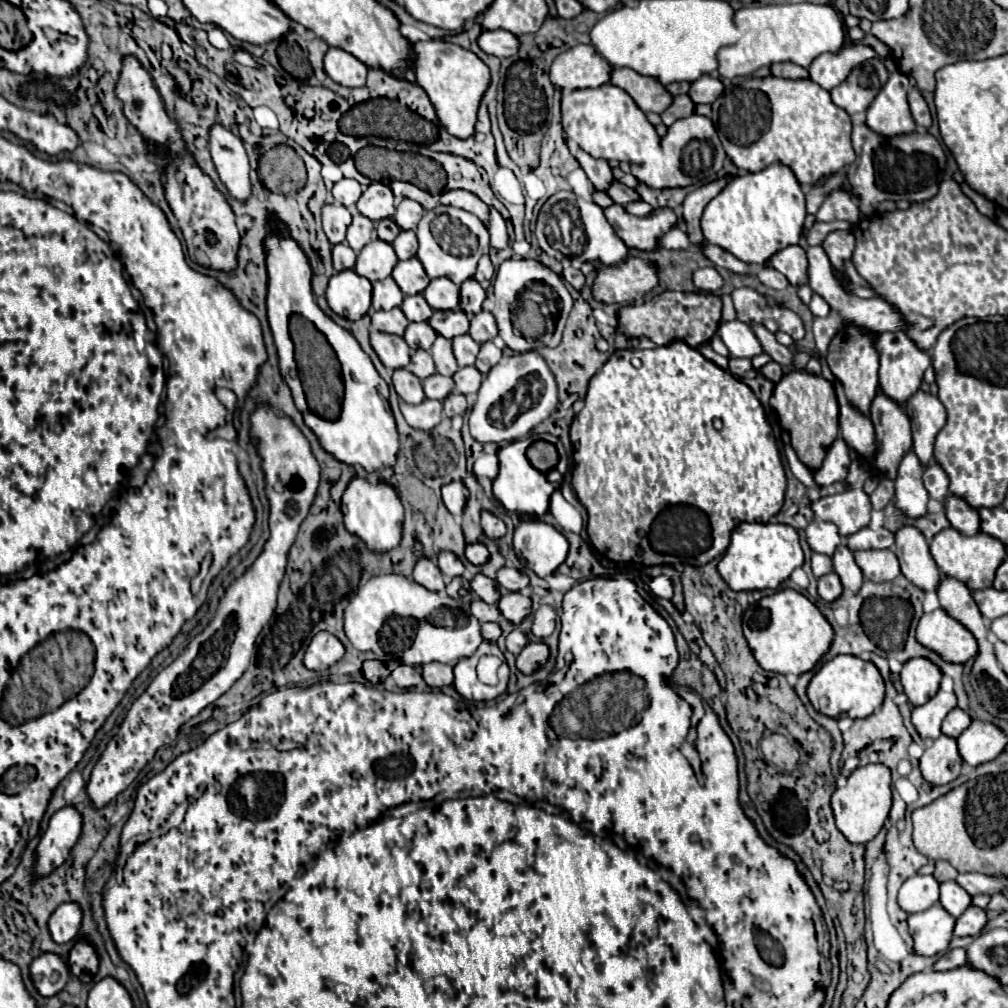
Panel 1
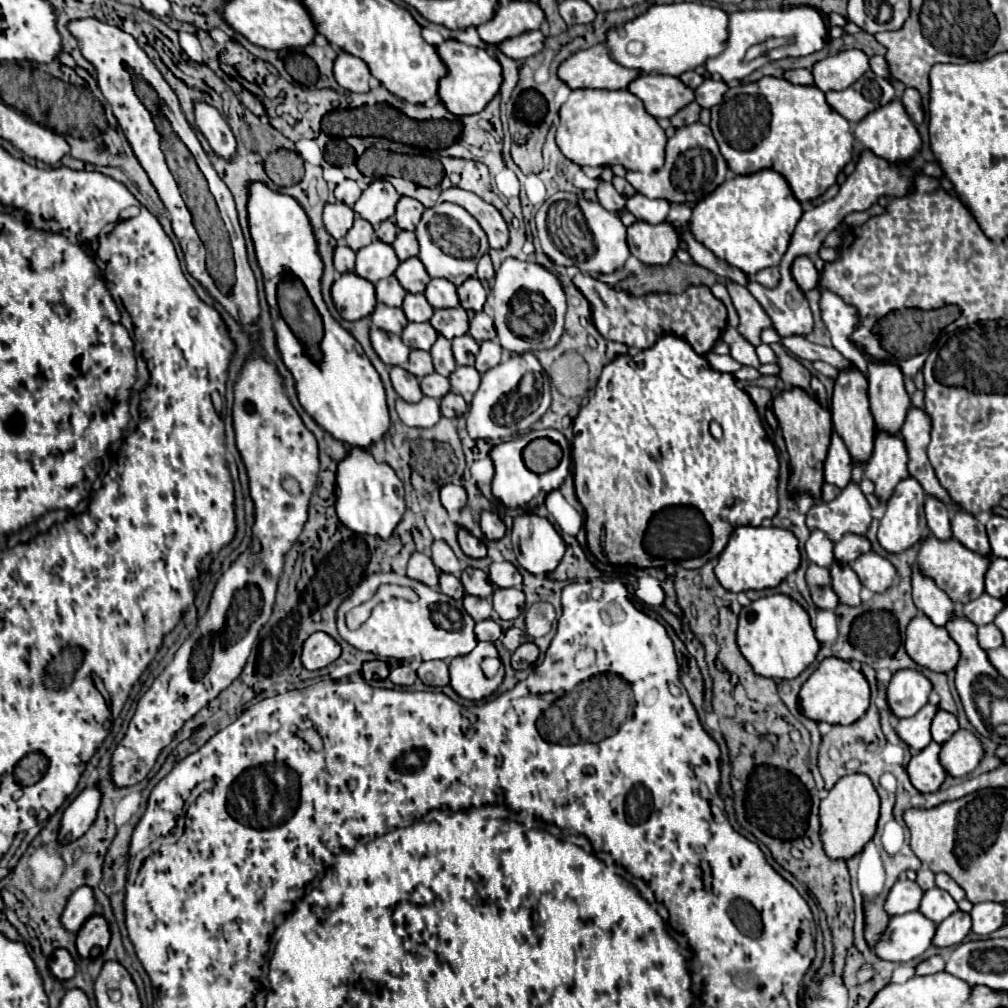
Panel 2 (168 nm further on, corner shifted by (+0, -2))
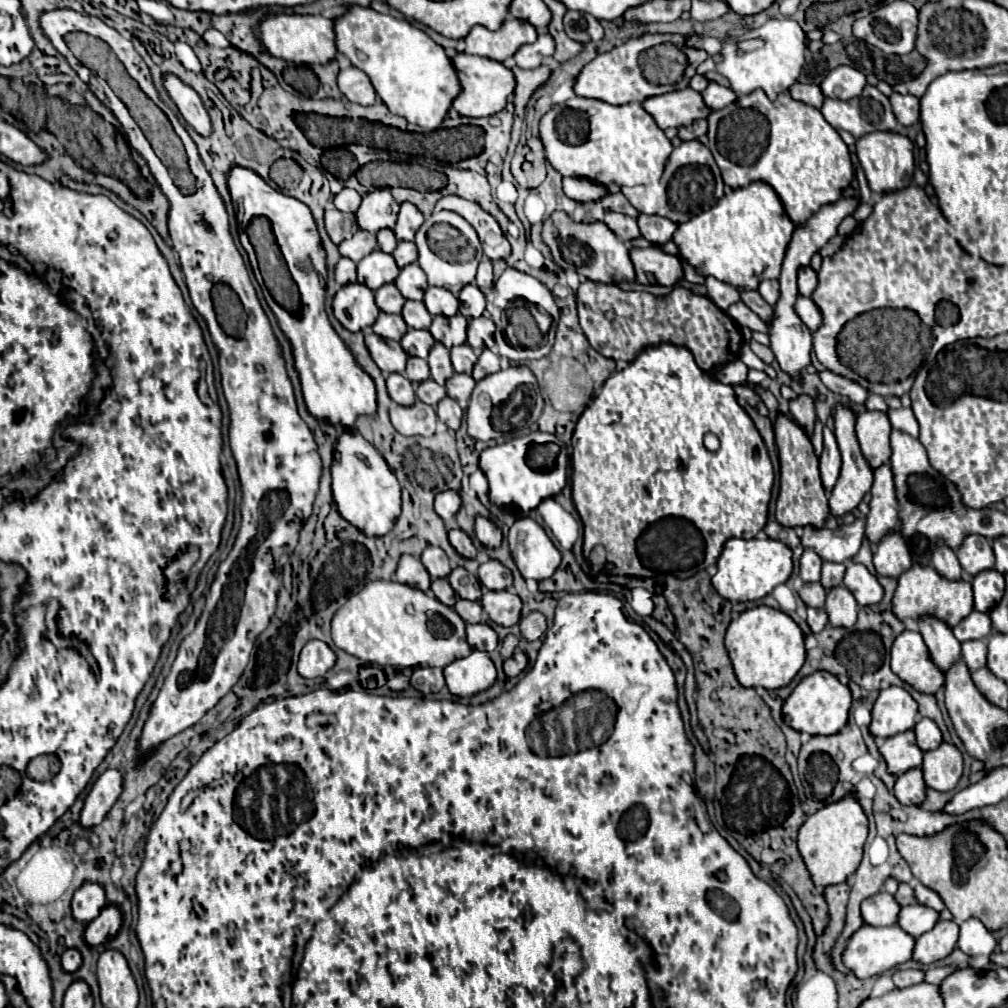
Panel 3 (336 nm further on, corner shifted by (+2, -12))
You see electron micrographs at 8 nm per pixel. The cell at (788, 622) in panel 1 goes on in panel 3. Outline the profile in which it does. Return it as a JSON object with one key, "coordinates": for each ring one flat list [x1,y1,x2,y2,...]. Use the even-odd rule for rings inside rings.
{"coordinates":[[766,605,740,613,740,617,728,625,724,643,734,665,734,673,744,687,786,687,806,661,804,635,798,623,784,611]]}

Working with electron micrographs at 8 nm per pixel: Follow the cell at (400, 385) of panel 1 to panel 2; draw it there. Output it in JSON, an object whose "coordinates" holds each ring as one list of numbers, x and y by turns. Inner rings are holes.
{"coordinates":[[392,367,390,369,390,379,392,379,392,385,396,389,396,393,408,401,408,403,418,403,422,399,422,391,420,391,420,381,408,373,406,369,402,367]]}

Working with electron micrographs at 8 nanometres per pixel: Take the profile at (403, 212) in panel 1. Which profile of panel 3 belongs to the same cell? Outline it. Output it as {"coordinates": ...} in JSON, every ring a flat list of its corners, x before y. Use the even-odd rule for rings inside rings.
{"coordinates":[[402,203,400,213,398,213,398,221,396,221,396,227,394,227,396,237,404,239,404,241,412,241,414,233,422,225,422,221,424,221,422,213,412,203]]}

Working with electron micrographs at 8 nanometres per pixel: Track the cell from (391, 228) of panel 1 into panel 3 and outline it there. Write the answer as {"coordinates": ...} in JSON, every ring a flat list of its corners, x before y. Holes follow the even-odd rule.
{"coordinates":[[382,229,382,231,378,233,378,247,380,247,384,253,392,253,392,251,396,249,396,243,398,243,398,239,396,239,396,235,394,235,392,229]]}

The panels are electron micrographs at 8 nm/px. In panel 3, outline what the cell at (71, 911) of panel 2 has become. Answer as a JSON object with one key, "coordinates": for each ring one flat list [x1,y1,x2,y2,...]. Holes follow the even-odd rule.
{"coordinates":[[84,883,72,899,72,915,78,923,90,923,106,907,104,889,94,883]]}

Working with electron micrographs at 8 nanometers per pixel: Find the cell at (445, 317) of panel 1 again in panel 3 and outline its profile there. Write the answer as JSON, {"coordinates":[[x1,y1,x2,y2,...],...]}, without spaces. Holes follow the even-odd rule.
{"coordinates":[[462,315,454,317,434,317,432,325,428,329,436,341,446,345,448,349,454,345,464,345,466,343,466,319]]}

